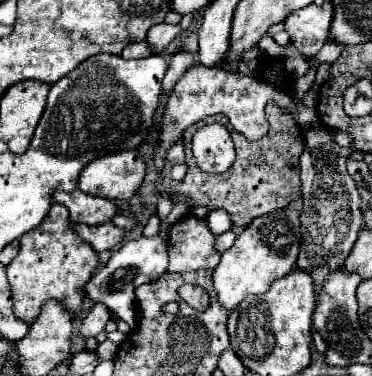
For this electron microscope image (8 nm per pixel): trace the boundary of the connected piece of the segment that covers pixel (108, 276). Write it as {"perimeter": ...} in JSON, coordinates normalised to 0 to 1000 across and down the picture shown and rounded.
{"perimeter":[[[374,630],[363,641],[341,641],[315,673],[298,678],[288,705],[266,710],[245,747],[223,758],[223,785],[250,806],[277,806],[309,843],[331,848],[352,875],[368,870],[368,832],[363,832],[363,785],[358,769],[422,747],[449,721],[449,652],[433,630]]]}

